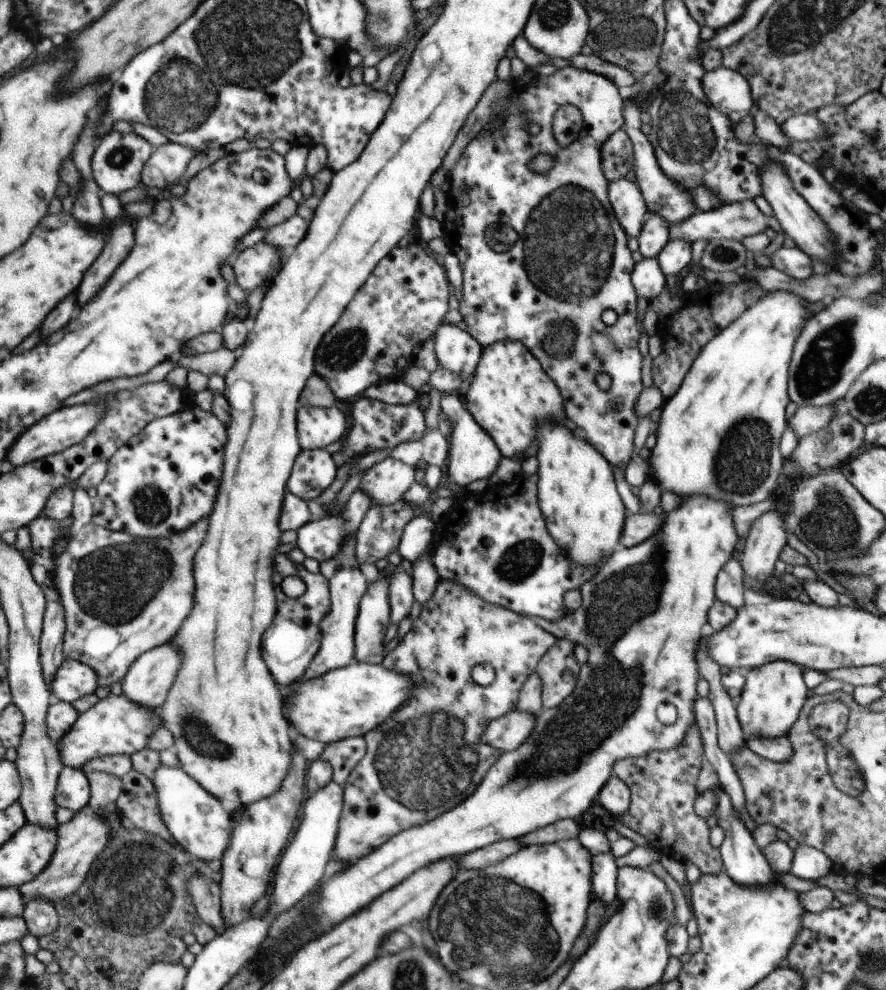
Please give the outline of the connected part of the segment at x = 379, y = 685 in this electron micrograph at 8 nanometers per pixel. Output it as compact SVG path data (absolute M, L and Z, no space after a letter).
M355 661L348 668L339 668L312 682L292 686L292 692L286 696L288 702L284 704L288 706L286 716L296 728L295 733L333 746L344 739L364 737L378 728L408 703L414 690L416 681L410 676L392 672L383 664Z

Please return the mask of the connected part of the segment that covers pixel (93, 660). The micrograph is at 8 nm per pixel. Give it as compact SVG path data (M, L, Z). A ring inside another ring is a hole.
M206 518L196 528L176 532L174 536L145 539L93 522L73 536L64 554L51 561L51 583L60 590L66 608L65 653L96 668L102 687L112 688L116 682L122 682L142 655L179 635L184 620L196 606L194 558L208 536L208 526L210 520Z

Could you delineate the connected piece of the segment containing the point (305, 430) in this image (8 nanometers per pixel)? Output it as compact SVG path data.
M340 406L304 408L300 412L300 434L306 450L328 448L330 444L344 440L348 430L350 420Z

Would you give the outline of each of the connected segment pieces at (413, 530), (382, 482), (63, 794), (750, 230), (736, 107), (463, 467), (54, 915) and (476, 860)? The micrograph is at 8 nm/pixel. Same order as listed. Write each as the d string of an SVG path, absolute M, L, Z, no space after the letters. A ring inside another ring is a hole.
M416 516L404 527L398 552L404 559L416 562L431 547L435 529L436 523L430 516Z
M384 458L362 475L359 489L368 494L370 506L396 504L414 484L416 469L401 460Z
M66 766L59 780L57 792L59 806L70 808L75 813L83 811L92 800L92 783L88 773L82 768Z
M745 200L720 205L718 208L708 211L698 211L688 220L684 220L680 226L669 227L669 236L678 238L678 240L688 240L690 243L696 240L711 241L712 239L730 239L741 242L743 238L765 232L768 227L768 217L758 209L753 200Z
M719 67L703 76L702 90L711 100L712 106L730 115L736 112L741 117L747 115L754 106L754 96L750 92L747 77L732 69Z
M446 392L440 400L441 410L452 420L452 438L450 438L450 454L448 454L448 481L462 488L466 488L471 482L485 478L491 481L494 470L498 468L498 462L502 460L502 454L494 440L486 434L470 416L466 405L462 404L457 392Z
M36 898L36 900L27 903L26 922L29 924L31 933L37 938L54 934L60 928L60 915L57 905L50 902L48 898Z
M512 838L508 840L501 840L484 848L460 855L460 871L480 869L498 864L502 862L508 856L516 854L518 850L522 850L526 846L522 846L518 842L518 838Z

